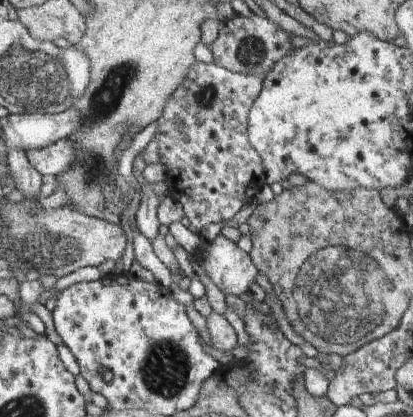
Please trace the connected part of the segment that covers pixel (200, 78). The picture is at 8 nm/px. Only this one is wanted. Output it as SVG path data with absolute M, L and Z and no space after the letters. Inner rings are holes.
M197 62L184 84L168 100L154 137L159 142L160 161L167 167L166 182L170 193L184 206L189 220L187 229L194 235L201 234L211 224L233 220L235 214L268 184L264 160L253 148L248 135L250 113L264 89L265 78L267 74L245 74L215 62Z

